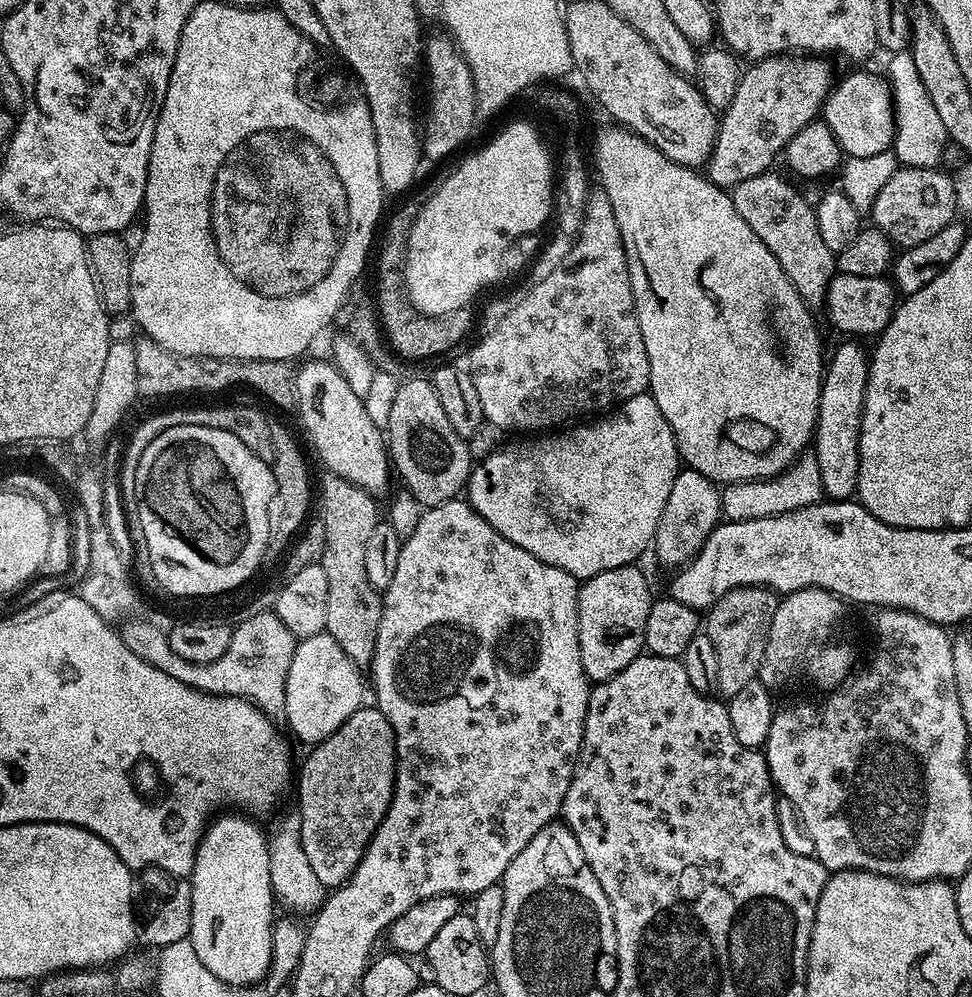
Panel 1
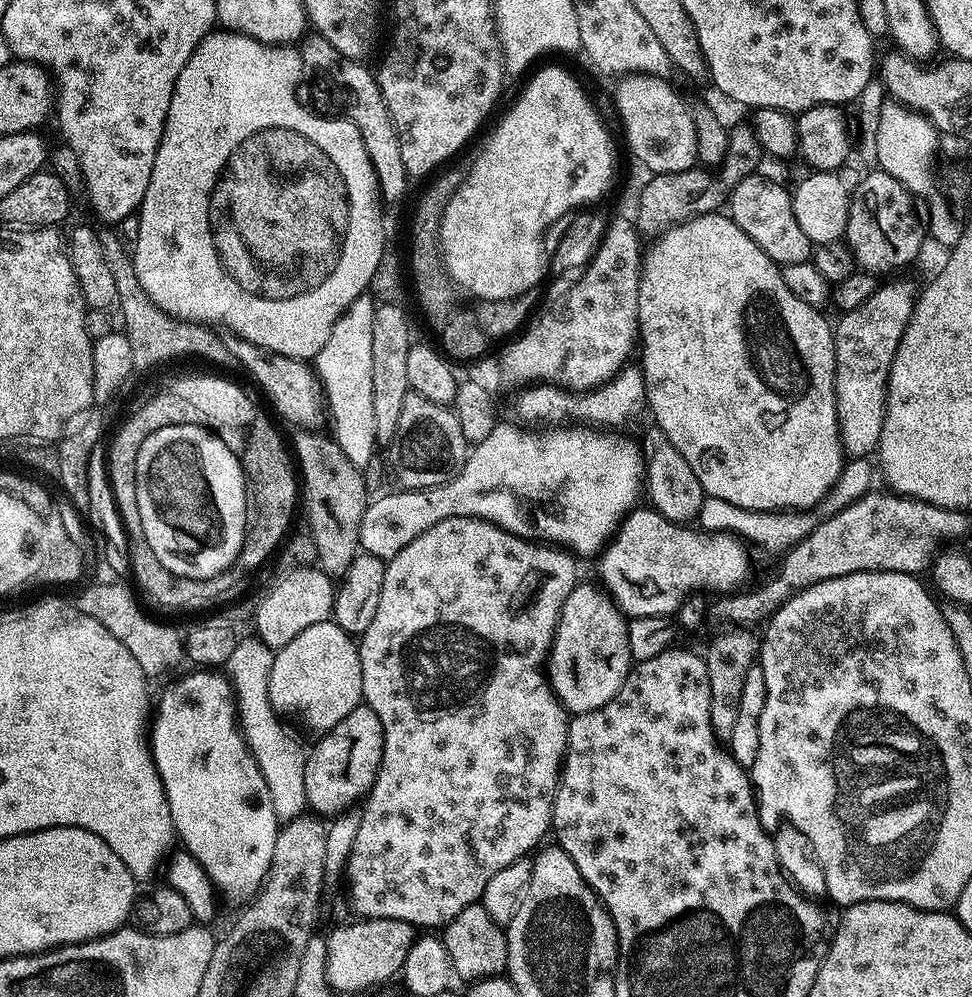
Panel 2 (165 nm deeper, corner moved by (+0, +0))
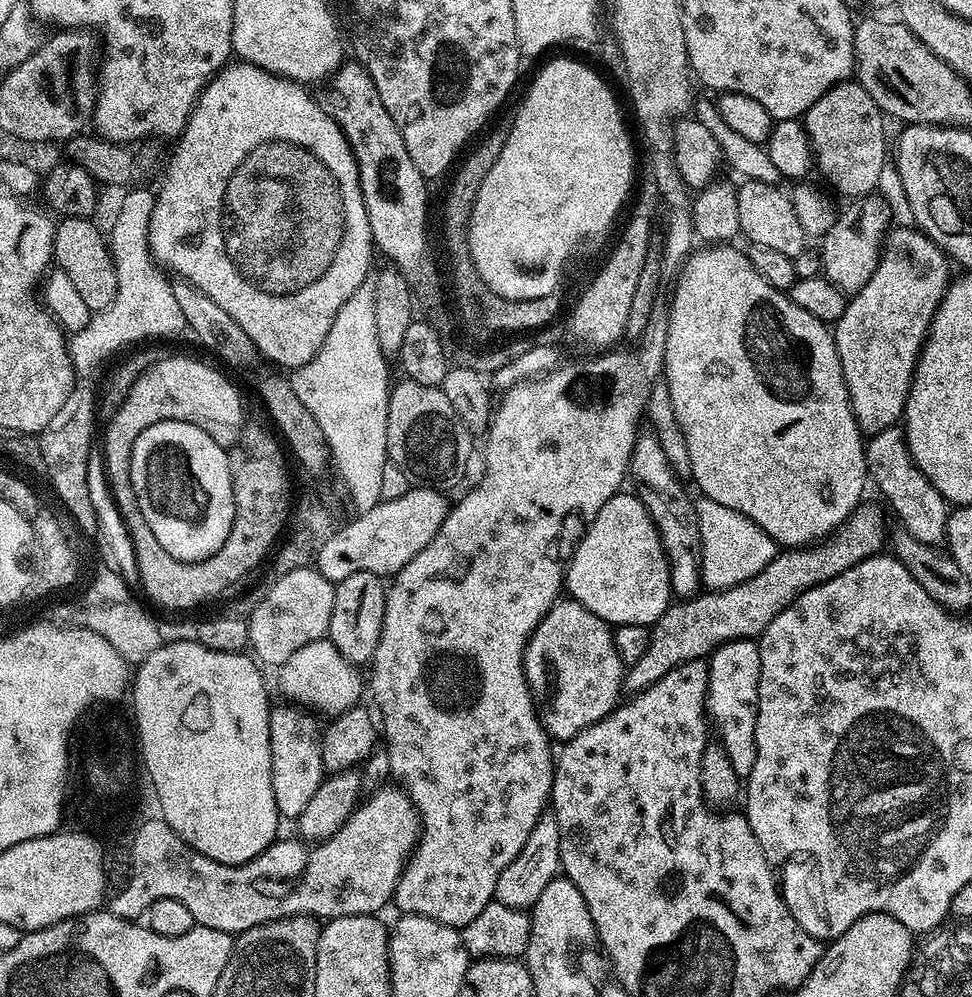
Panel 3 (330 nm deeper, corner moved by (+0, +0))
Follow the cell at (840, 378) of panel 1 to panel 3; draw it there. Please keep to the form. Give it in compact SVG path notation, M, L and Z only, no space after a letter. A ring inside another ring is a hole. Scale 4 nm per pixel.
M893 227L870 282L847 301L845 312L835 322L838 358L861 433L891 428L903 417L916 360L950 283L948 264L949 257L923 232Z

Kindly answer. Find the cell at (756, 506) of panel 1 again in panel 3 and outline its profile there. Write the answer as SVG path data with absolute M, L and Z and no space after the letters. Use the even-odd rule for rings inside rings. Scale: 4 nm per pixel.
M707 498L695 501L698 530L700 531L700 567L702 584L705 589L719 590L733 588L761 572L777 554L778 545L762 526L750 522L746 514L730 510Z

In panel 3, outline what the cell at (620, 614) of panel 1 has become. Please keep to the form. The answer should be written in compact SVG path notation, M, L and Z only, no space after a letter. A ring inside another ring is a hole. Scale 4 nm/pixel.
M560 598L528 637L524 676L549 737L560 742L574 738L583 728L609 716L621 699L626 665L614 646L612 633L610 625L586 606Z

